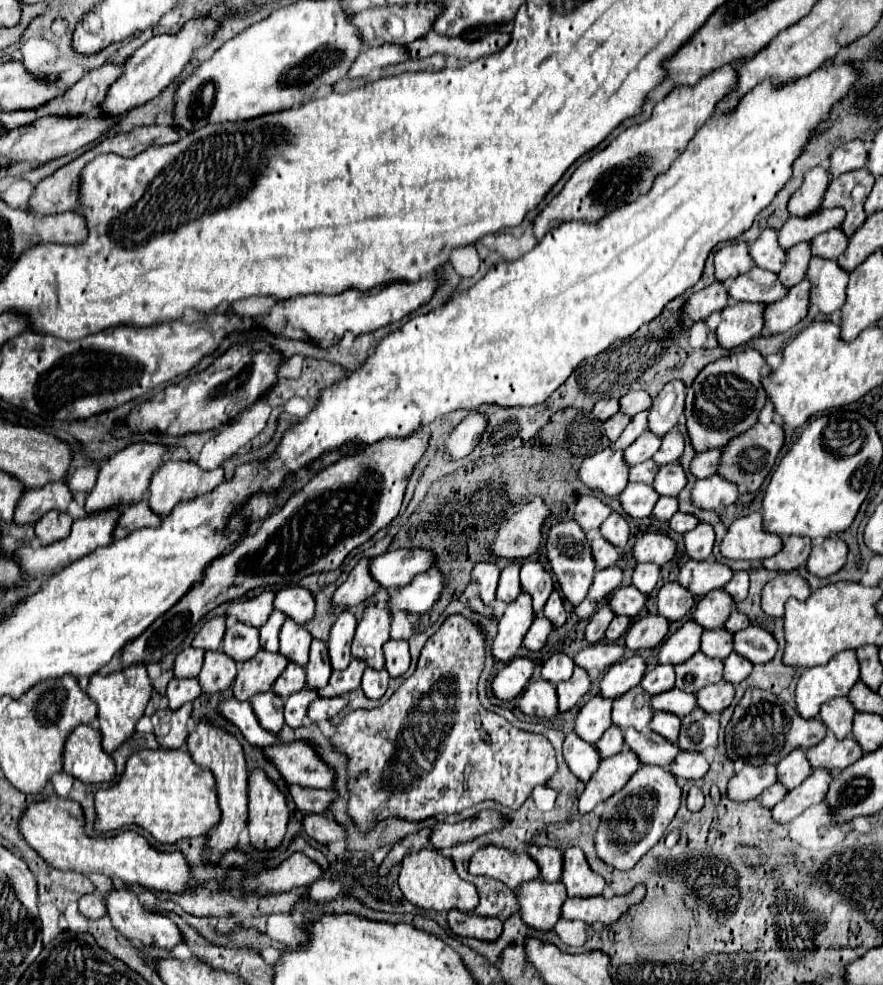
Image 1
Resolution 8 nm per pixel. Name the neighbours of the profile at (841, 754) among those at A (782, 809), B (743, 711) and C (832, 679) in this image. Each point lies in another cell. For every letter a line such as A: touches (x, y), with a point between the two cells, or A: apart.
A: touches (825, 768)
B: touches (818, 742)
C: apart

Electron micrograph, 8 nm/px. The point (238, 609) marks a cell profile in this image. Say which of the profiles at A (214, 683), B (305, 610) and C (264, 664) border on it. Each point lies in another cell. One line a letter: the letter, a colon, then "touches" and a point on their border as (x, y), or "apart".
A: apart
B: touches (273, 600)
C: apart

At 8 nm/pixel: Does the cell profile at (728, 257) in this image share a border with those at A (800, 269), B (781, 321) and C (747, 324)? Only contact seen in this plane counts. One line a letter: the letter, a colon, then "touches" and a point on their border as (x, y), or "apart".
A: apart
B: apart
C: apart

